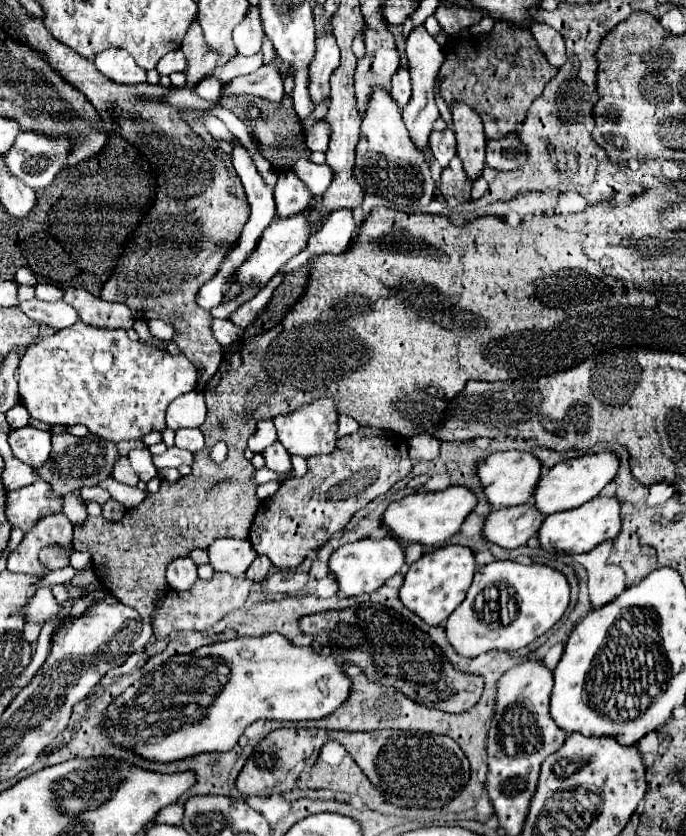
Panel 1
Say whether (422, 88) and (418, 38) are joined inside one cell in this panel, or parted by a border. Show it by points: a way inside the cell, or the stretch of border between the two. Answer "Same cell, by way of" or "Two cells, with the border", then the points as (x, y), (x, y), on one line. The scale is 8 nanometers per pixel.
Same cell, by way of (428, 63)

